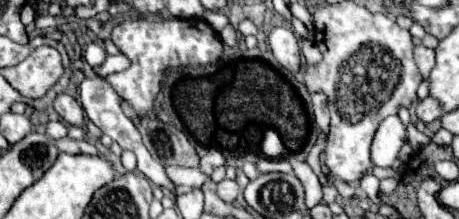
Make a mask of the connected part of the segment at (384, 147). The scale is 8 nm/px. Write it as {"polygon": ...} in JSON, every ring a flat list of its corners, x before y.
{"polygon":[[388,116,380,122,374,142,372,142,372,162,374,166,390,168,396,164,398,152,406,142,406,128,398,116]]}

